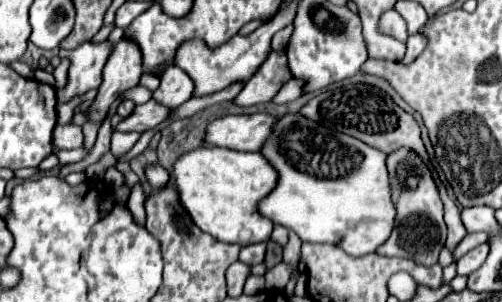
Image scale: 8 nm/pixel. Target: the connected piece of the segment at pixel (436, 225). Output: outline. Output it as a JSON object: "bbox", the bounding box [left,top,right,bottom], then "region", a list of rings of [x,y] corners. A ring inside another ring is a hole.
{"bbox":[376,147,446,267],"region":[[[402,147],[388,155],[388,171],[390,171],[392,199],[398,215],[390,239],[376,253],[388,257],[408,257],[426,267],[436,265],[440,247],[444,245],[446,239],[446,223],[442,219],[442,203],[430,169],[426,167],[420,155]]]}

